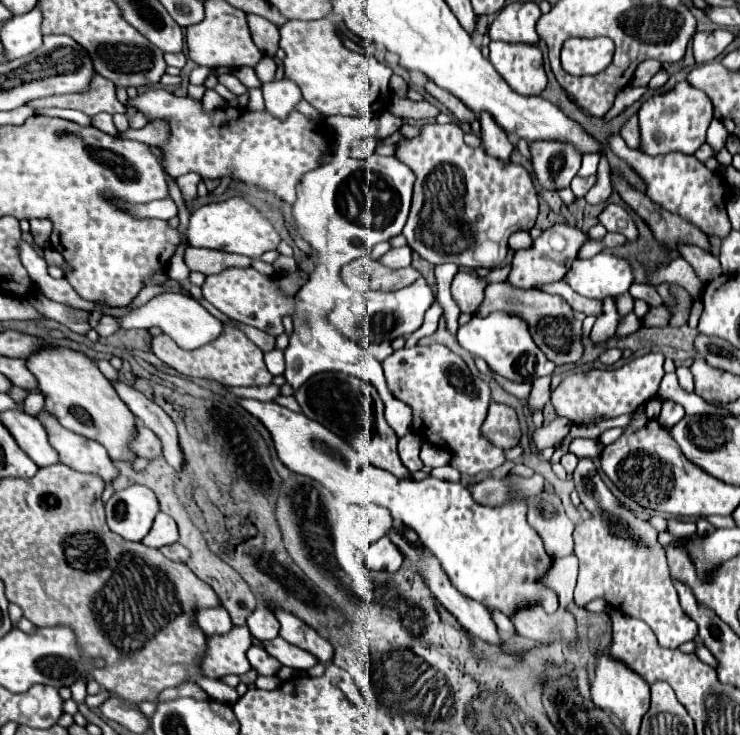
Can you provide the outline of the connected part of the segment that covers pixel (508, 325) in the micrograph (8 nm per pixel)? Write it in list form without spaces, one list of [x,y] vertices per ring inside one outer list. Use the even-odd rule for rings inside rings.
[[[494,312],[486,318],[472,316],[472,320],[468,324],[458,328],[458,342],[472,356],[480,356],[482,360],[486,360],[486,364],[496,374],[500,374],[508,380],[514,380],[514,382],[540,378],[540,376],[552,374],[556,368],[556,364],[550,362],[542,354],[542,350],[534,344],[526,322],[516,316],[508,316],[508,314],[500,314],[500,312]]]

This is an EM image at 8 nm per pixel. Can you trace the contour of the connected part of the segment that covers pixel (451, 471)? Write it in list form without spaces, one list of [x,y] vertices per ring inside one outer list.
[[[440,466],[440,468],[434,468],[432,470],[432,476],[434,478],[440,478],[440,480],[450,480],[450,482],[458,482],[460,480],[460,472],[452,466]]]

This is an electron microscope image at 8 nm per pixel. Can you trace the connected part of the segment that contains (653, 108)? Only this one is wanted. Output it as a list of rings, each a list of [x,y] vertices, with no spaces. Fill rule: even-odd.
[[[678,82],[672,90],[664,94],[650,96],[638,112],[640,124],[640,152],[656,156],[666,152],[694,154],[700,144],[706,140],[706,130],[712,120],[712,102],[702,92],[696,90],[690,82]]]

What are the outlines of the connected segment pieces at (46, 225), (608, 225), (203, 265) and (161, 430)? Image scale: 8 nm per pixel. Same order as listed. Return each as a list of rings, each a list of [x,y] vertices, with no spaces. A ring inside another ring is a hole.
[[[30,220],[30,232],[34,236],[34,242],[38,246],[46,246],[46,242],[50,240],[50,232],[52,232],[52,222],[50,220]]]
[[[608,204],[600,216],[598,216],[600,224],[608,230],[608,232],[620,232],[624,234],[628,240],[636,242],[638,240],[638,228],[632,220],[632,216],[618,204]]]
[[[196,246],[186,248],[184,256],[190,270],[198,270],[206,276],[222,272],[228,266],[248,266],[250,258],[242,254],[224,254],[222,250],[202,250]]]
[[[122,380],[112,382],[112,386],[118,392],[118,396],[126,402],[126,406],[136,414],[136,418],[162,440],[166,462],[176,472],[180,472],[182,466],[184,466],[184,454],[180,450],[178,432],[176,432],[176,426],[174,426],[172,418],[158,404],[154,404],[140,390],[136,390],[134,386],[130,386],[130,384],[122,382]]]

